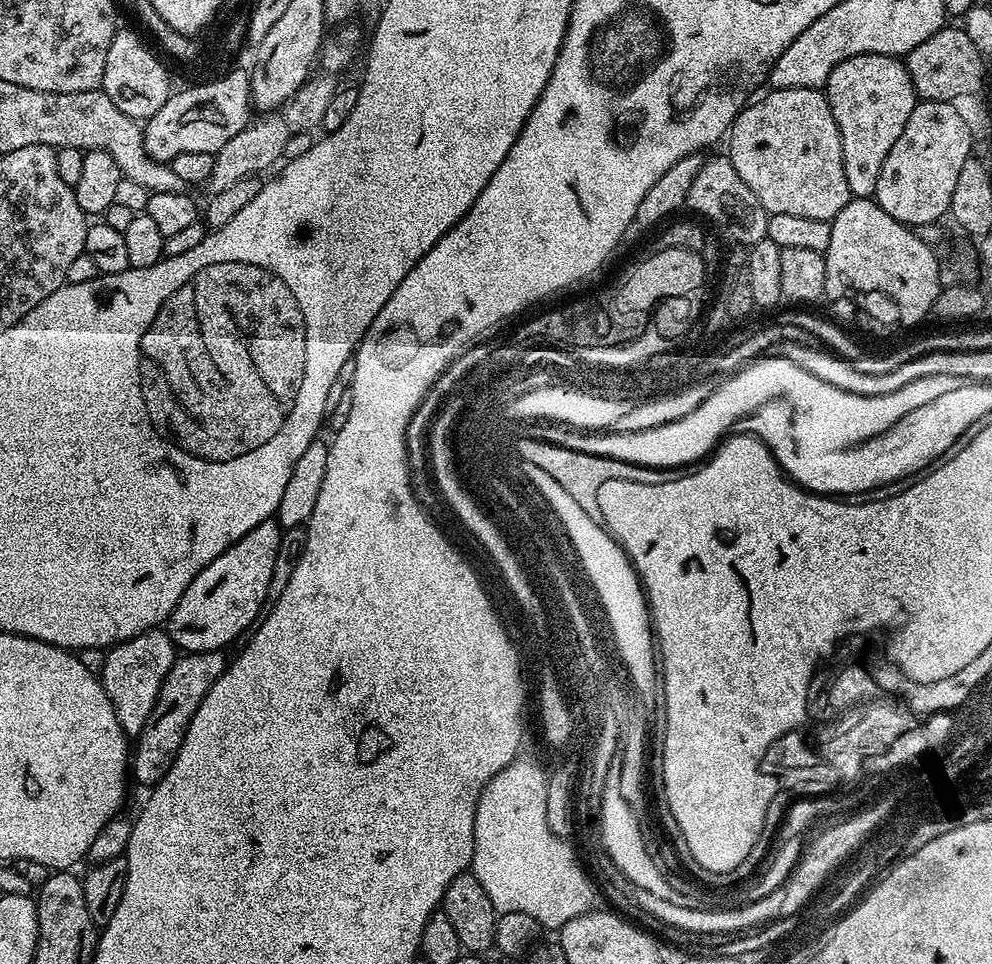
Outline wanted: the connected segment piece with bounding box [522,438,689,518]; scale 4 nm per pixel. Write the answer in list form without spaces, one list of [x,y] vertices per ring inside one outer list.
[[[527,438],[522,445],[524,456],[528,461],[537,465],[554,478],[590,518],[598,518],[598,486],[608,476],[629,476],[631,480],[649,480],[653,486],[658,486],[658,482],[678,482],[678,478],[686,478],[689,474],[687,467],[678,468],[648,468],[645,464],[627,464],[621,460],[615,460],[609,456],[595,456],[586,454],[578,450],[570,450],[561,444],[552,444],[549,440],[539,438]]]

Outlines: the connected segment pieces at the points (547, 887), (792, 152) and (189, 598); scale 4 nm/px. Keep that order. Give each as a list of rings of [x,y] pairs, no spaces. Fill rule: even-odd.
[[[517,758],[506,765],[480,792],[474,814],[474,854],[470,871],[490,894],[497,913],[522,911],[537,920],[541,929],[558,930],[570,918],[578,918],[593,907],[592,884],[567,839],[555,836],[546,822],[546,772],[532,760]]]
[[[772,88],[759,100],[753,99],[738,113],[732,131],[726,137],[728,161],[738,170],[738,178],[754,190],[754,198],[762,202],[769,214],[799,214],[801,218],[818,218],[831,222],[853,194],[846,186],[846,170],[842,170],[842,138],[838,122],[830,110],[827,95],[818,88]]]
[[[275,519],[254,526],[246,538],[218,554],[218,558],[186,586],[186,594],[182,594],[178,606],[174,606],[166,621],[167,634],[177,649],[185,653],[219,652],[227,649],[227,644],[234,643],[240,635],[243,637],[257,623],[269,603],[270,574],[274,574],[281,531]]]

